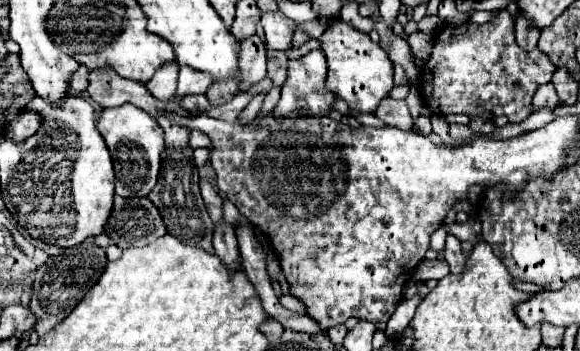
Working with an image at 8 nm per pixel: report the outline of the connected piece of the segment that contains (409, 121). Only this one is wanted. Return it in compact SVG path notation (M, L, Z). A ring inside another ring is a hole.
M385 97L375 115L385 123L385 125L393 125L397 129L411 129L413 127L413 117L409 113L409 107L405 101L395 101L391 97Z

